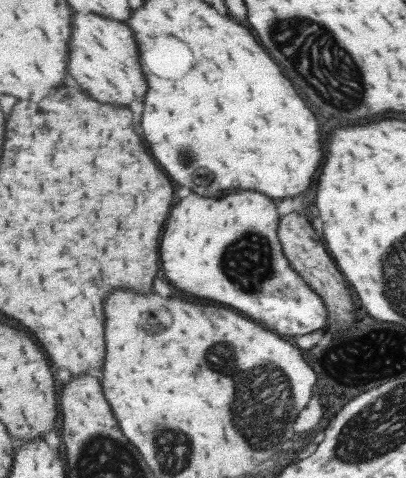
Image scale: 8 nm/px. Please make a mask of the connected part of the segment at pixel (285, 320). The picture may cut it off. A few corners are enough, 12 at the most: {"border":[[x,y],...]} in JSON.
{"border":[[252,191],[192,193],[162,269],[189,295],[280,335],[326,329],[289,263],[280,213]]}

